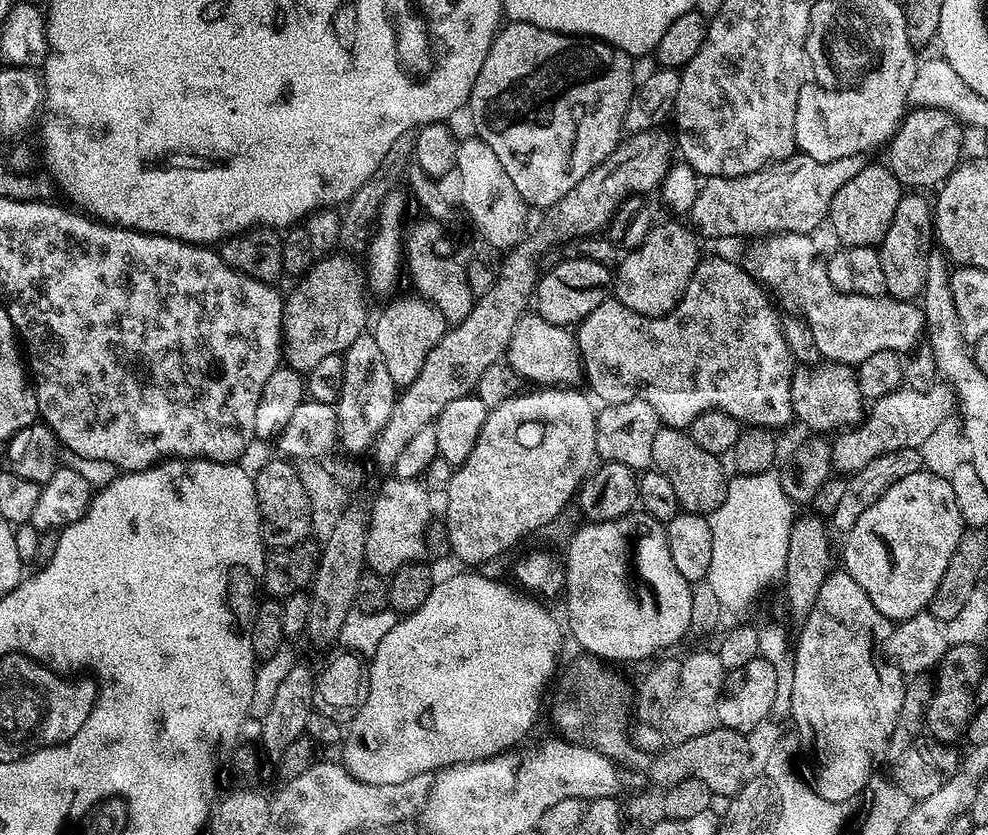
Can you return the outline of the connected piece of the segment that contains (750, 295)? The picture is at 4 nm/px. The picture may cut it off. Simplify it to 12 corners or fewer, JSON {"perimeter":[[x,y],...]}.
{"perimeter":[[732,260],[680,305],[606,298],[578,325],[586,384],[684,430],[776,430],[794,361]]}

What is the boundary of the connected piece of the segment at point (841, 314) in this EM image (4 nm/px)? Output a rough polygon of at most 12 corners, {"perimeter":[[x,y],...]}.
{"perimeter":[[772,234],[760,274],[800,307],[825,361],[901,354],[915,303],[837,290],[813,237]]}

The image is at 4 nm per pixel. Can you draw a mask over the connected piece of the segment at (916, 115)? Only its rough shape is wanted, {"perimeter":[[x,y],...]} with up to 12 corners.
{"perimeter":[[916,108],[887,141],[908,190],[944,183],[961,163],[961,125]]}

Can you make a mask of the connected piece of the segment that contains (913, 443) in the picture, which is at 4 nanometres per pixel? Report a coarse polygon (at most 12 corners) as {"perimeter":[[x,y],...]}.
{"perimeter":[[941,386],[871,401],[831,441],[832,472],[855,477],[882,454],[919,449],[954,412]]}

